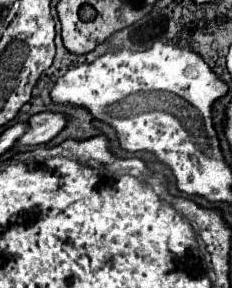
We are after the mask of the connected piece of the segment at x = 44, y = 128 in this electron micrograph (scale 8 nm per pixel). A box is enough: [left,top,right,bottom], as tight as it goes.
[17,112,69,146]

